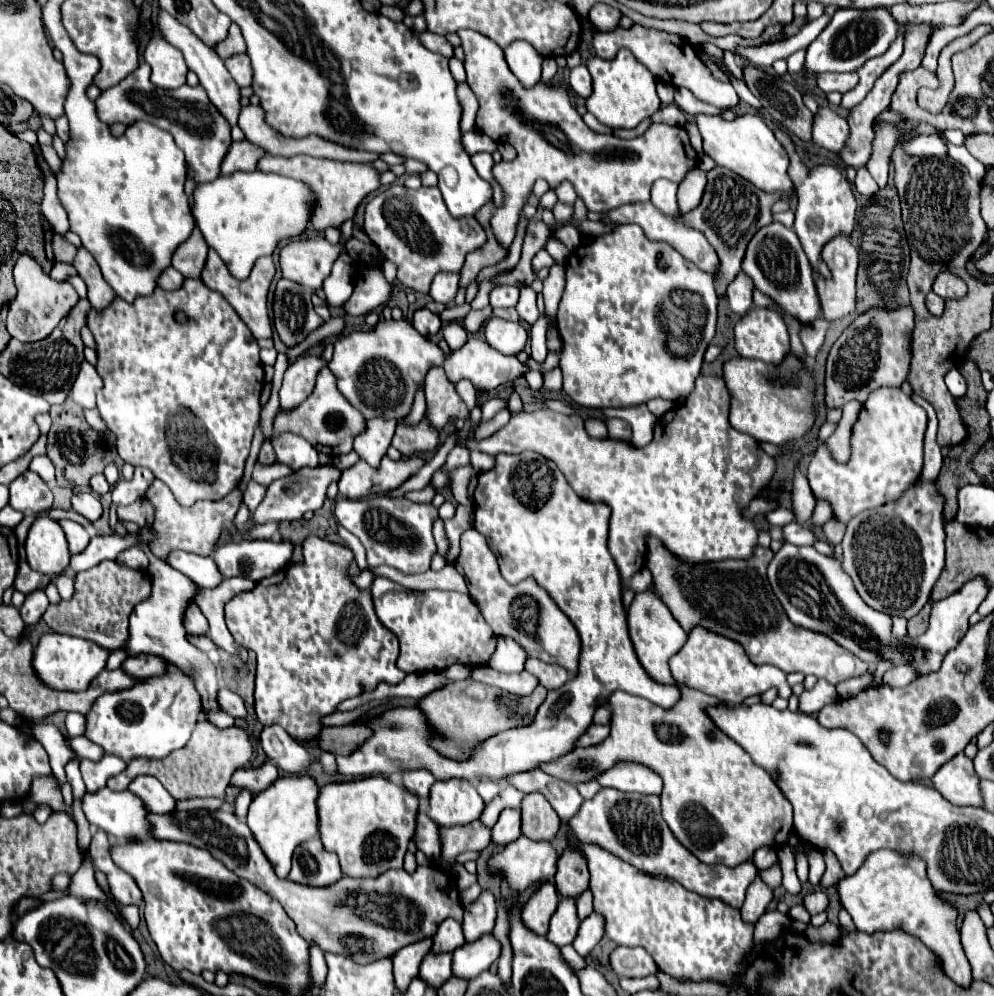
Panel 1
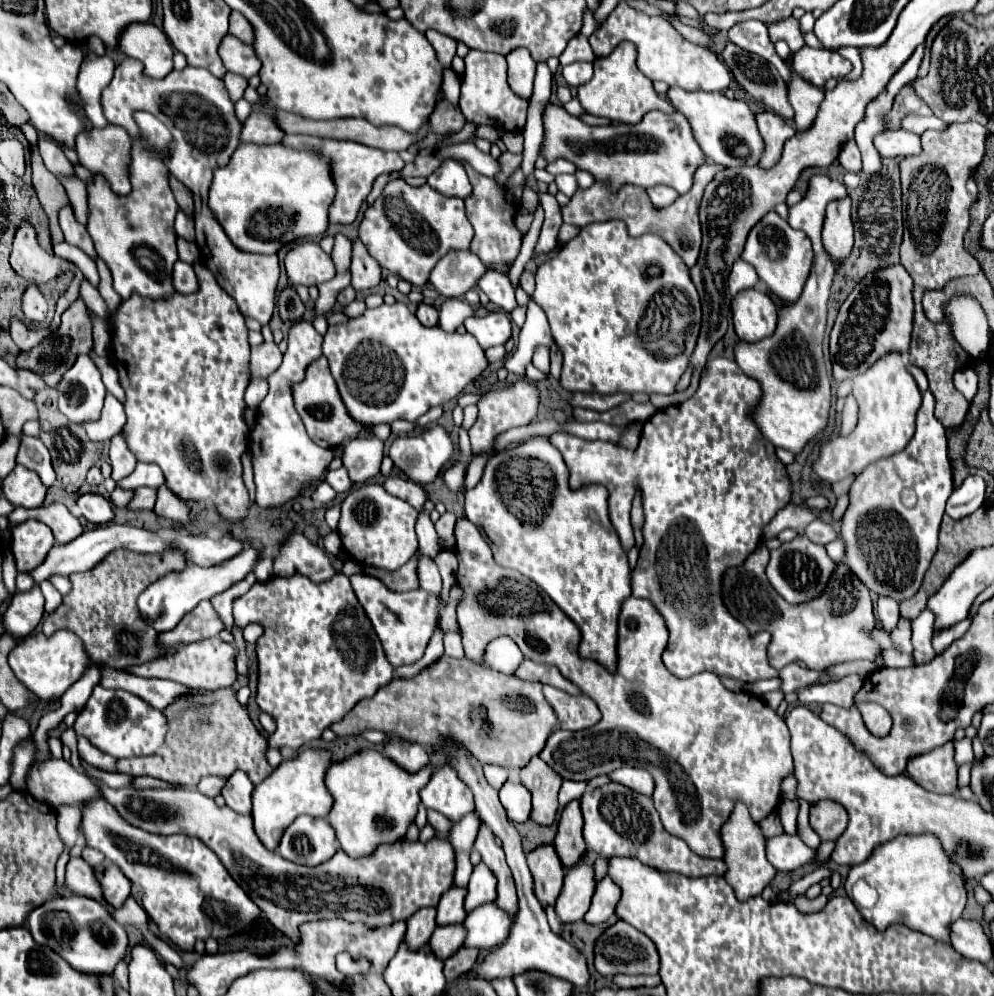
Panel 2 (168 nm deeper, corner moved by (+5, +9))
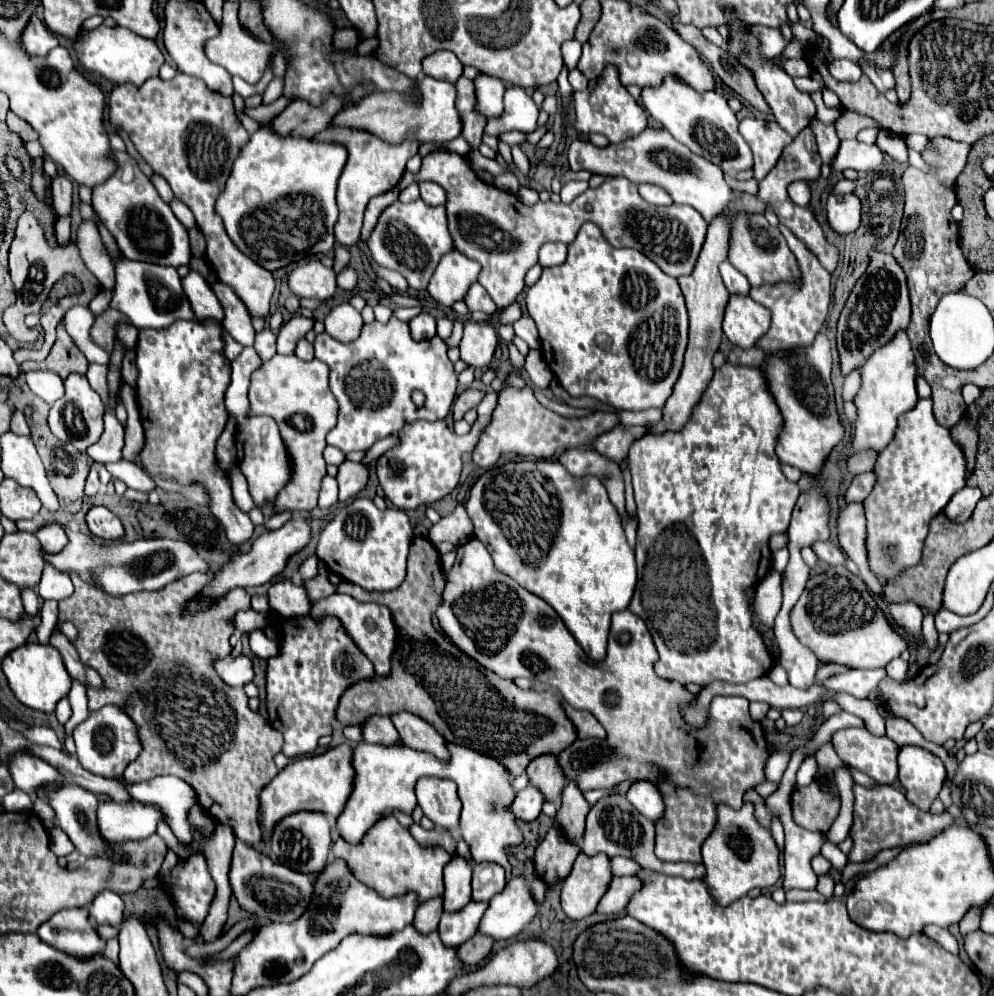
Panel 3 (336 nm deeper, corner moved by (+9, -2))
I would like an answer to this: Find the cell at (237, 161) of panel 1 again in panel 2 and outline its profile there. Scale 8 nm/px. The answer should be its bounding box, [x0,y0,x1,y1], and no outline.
[241,109,283,145]

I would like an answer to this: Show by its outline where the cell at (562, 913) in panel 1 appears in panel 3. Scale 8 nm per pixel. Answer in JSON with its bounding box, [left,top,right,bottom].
[563,852,611,920]

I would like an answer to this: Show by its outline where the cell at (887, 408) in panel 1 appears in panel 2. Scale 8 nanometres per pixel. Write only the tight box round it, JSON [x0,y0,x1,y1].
[813,353,921,483]

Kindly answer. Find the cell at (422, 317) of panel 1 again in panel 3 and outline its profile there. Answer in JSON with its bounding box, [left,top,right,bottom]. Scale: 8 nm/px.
[409,312,435,340]

